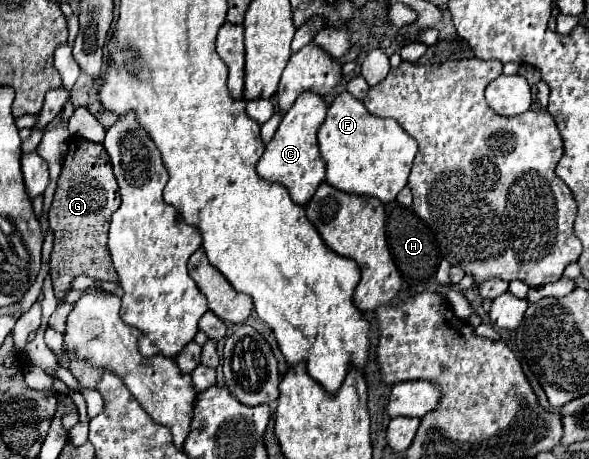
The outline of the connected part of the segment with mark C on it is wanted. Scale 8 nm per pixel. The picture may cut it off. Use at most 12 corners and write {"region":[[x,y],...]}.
{"region":[[301,93],[257,173],[305,205],[325,181],[327,103]]}

